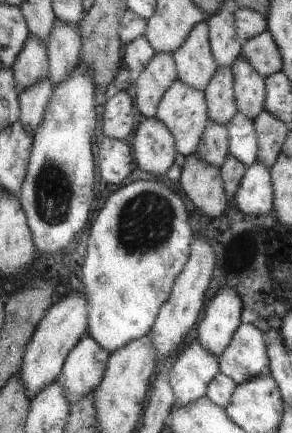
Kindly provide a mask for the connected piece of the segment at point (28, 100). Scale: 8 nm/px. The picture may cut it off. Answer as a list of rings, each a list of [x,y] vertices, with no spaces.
[[[49,77],[26,89],[18,87],[21,103],[20,121],[29,129],[29,132],[33,133],[33,136],[42,123],[54,87]]]

